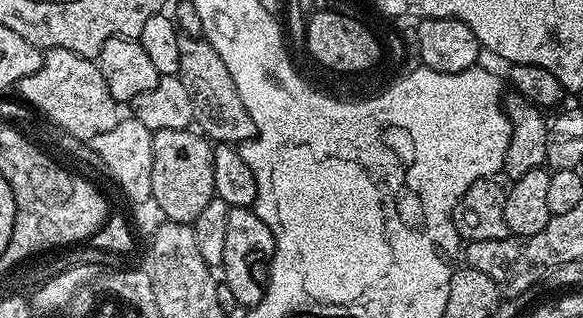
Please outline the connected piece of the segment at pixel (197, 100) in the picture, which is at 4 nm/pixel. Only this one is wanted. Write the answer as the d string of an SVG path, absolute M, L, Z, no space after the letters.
M192 34L181 35L178 75L190 98L192 124L198 129L199 135L207 138L213 145L233 146L246 144L255 137L256 127L234 86L234 78L230 70L226 70L226 62L218 58L218 52L207 40Z

